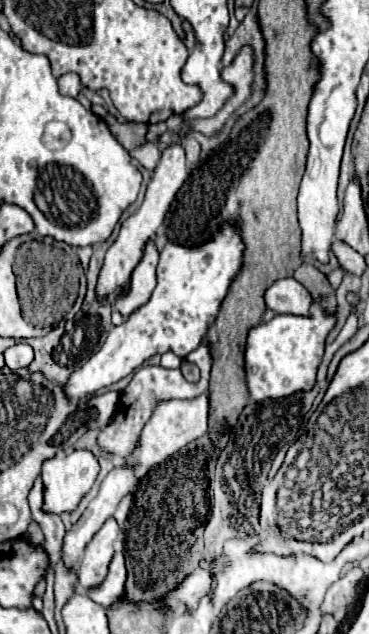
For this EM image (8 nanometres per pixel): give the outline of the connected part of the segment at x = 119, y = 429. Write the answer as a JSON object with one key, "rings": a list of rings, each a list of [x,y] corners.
{"rings":[[[206,340],[186,356],[190,362],[198,364],[200,368],[200,380],[198,382],[188,382],[180,368],[176,370],[166,370],[162,366],[140,366],[132,378],[132,382],[128,384],[128,388],[120,394],[120,404],[116,408],[116,414],[112,418],[112,422],[100,432],[98,436],[98,444],[102,446],[102,450],[114,454],[114,456],[120,456],[124,458],[126,454],[130,454],[130,450],[138,444],[138,438],[140,438],[140,432],[144,428],[144,424],[150,420],[152,412],[154,412],[154,406],[158,402],[164,402],[164,400],[192,400],[204,392],[208,392],[208,378],[210,378],[210,366],[212,366],[212,356],[208,352],[208,344]]]}

